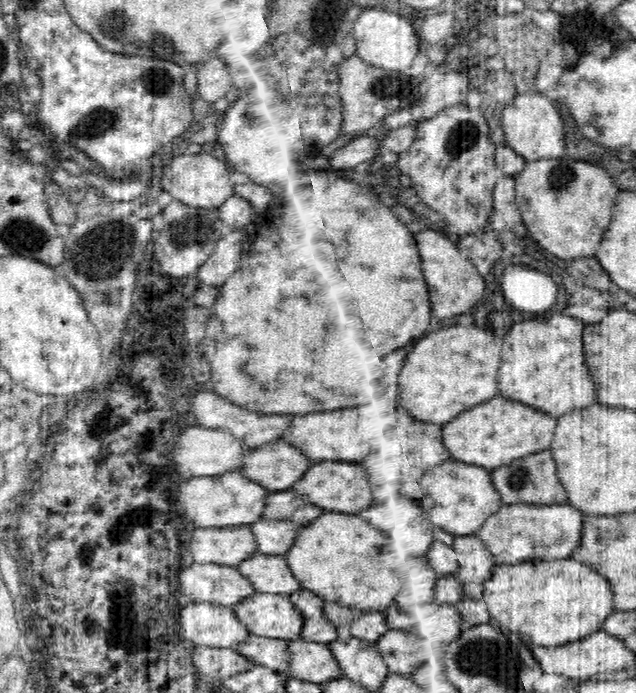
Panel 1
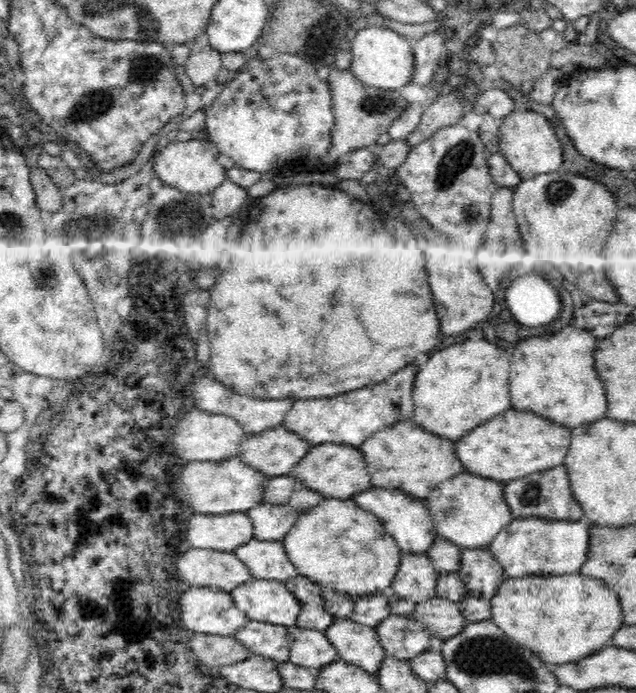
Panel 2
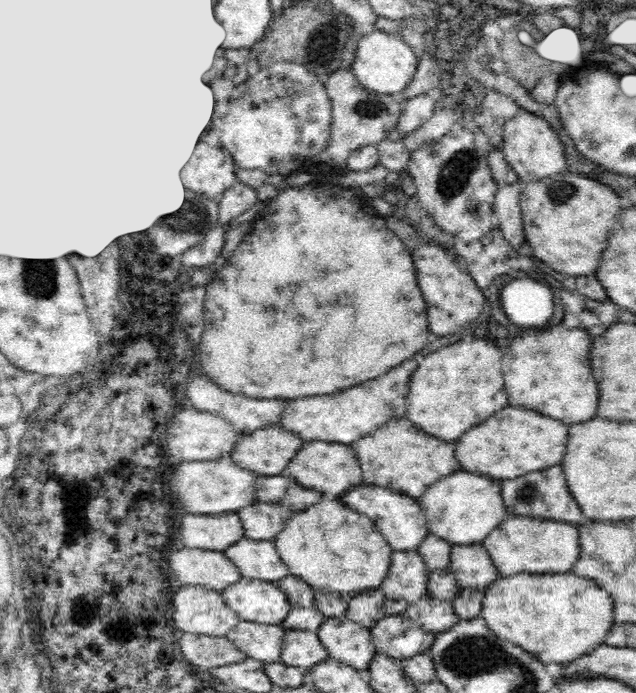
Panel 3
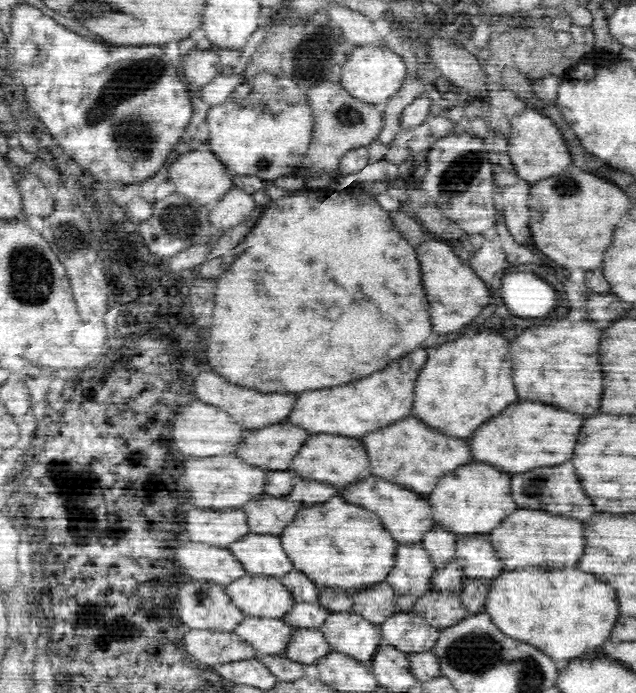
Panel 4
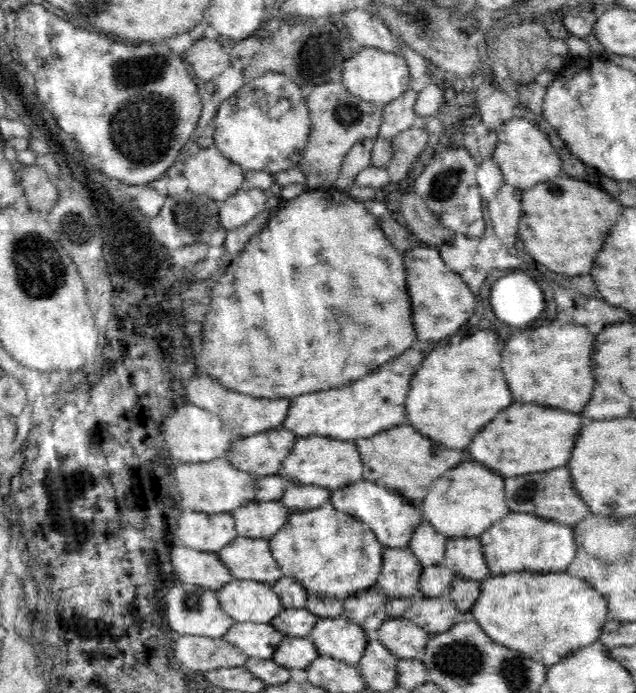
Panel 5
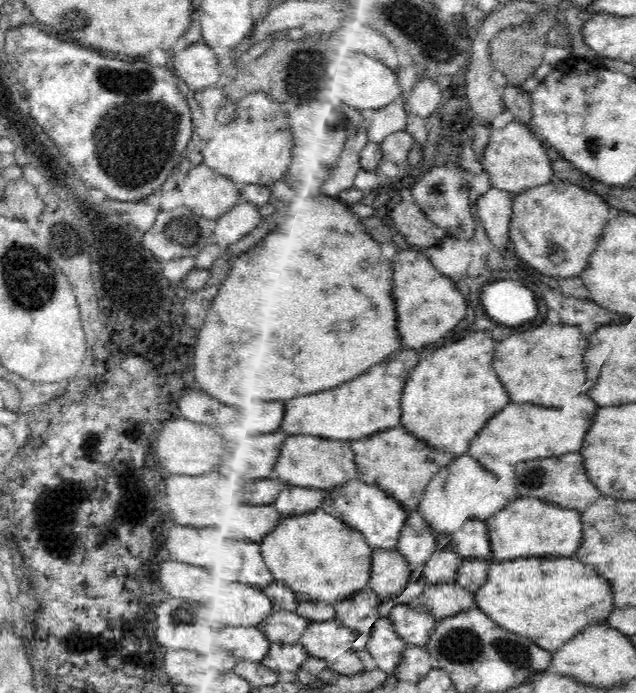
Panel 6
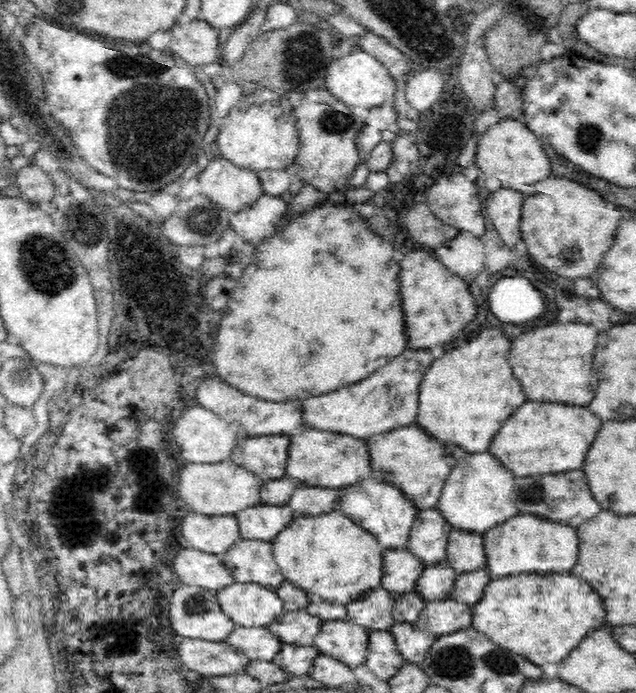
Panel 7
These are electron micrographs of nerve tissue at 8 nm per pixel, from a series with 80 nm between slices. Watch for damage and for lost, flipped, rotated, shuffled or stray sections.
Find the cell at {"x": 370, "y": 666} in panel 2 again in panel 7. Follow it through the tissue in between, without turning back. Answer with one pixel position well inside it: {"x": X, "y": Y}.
{"x": 345, "y": 641}

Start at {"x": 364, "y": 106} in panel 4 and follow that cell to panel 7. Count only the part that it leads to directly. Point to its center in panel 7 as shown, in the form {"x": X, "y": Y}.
{"x": 328, "y": 156}

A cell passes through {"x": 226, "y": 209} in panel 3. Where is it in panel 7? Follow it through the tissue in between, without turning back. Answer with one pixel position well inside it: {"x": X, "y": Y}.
{"x": 268, "y": 218}

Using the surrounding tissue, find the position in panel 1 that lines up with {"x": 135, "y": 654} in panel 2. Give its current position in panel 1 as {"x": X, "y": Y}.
{"x": 134, "y": 669}

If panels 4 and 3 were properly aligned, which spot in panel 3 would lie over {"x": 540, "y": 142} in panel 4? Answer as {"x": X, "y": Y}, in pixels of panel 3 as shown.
{"x": 532, "y": 147}

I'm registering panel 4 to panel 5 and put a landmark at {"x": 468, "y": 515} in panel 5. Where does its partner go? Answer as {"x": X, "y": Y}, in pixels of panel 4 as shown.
{"x": 476, "y": 510}

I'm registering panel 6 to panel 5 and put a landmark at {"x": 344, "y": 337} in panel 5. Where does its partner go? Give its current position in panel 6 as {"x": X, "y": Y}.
{"x": 337, "y": 340}

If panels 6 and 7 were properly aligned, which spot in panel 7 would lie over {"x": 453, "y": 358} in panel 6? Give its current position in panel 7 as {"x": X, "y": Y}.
{"x": 468, "y": 358}

